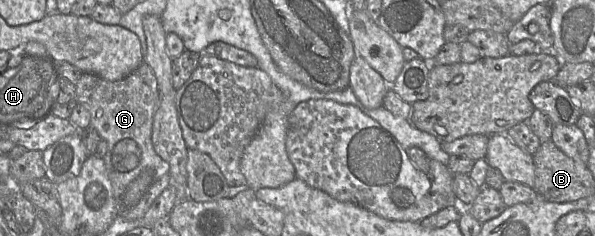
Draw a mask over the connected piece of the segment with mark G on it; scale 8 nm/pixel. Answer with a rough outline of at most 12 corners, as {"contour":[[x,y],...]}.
{"contour":[[144,61],[82,73],[75,100],[107,142],[117,216],[141,220],[170,185],[152,144],[160,93]]}

